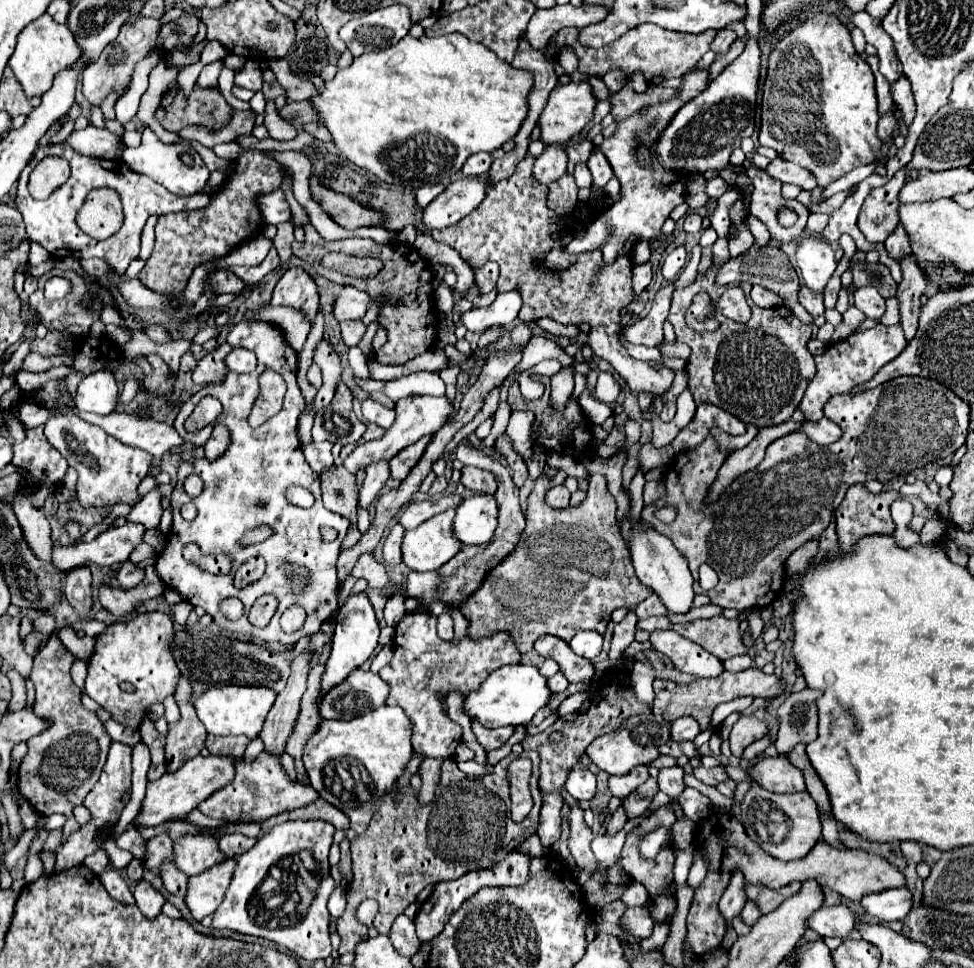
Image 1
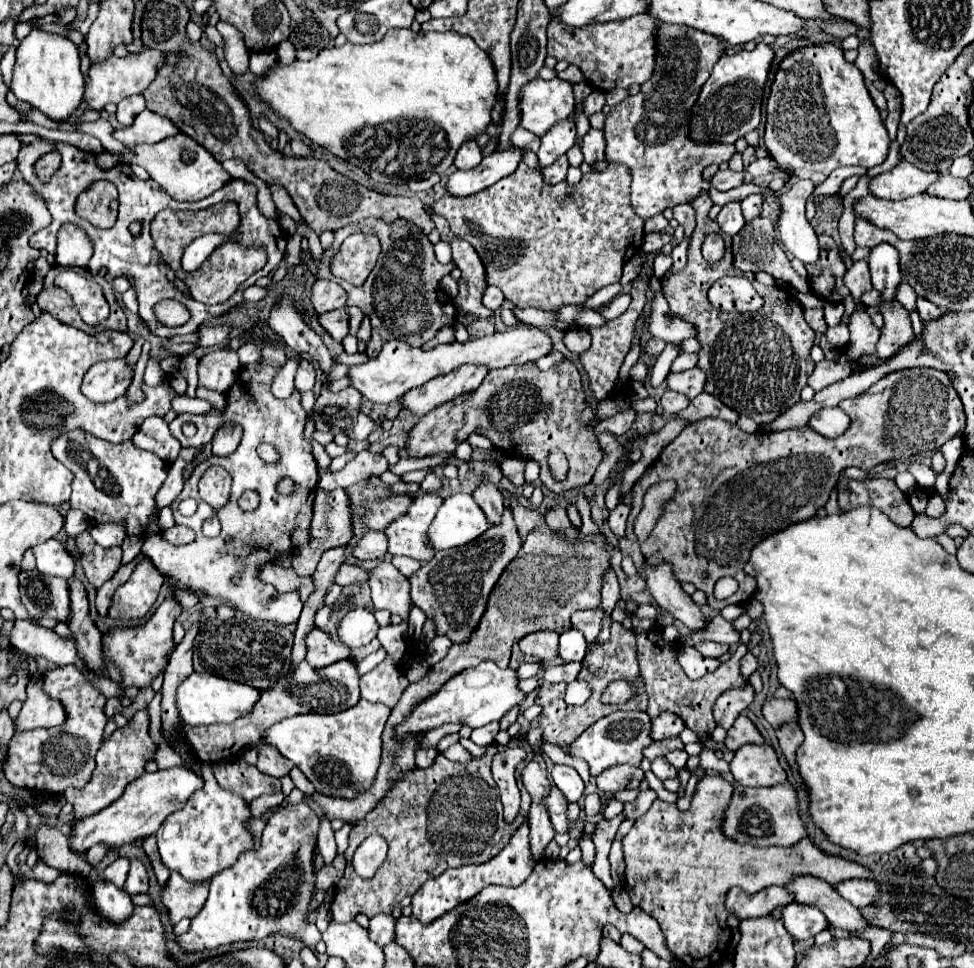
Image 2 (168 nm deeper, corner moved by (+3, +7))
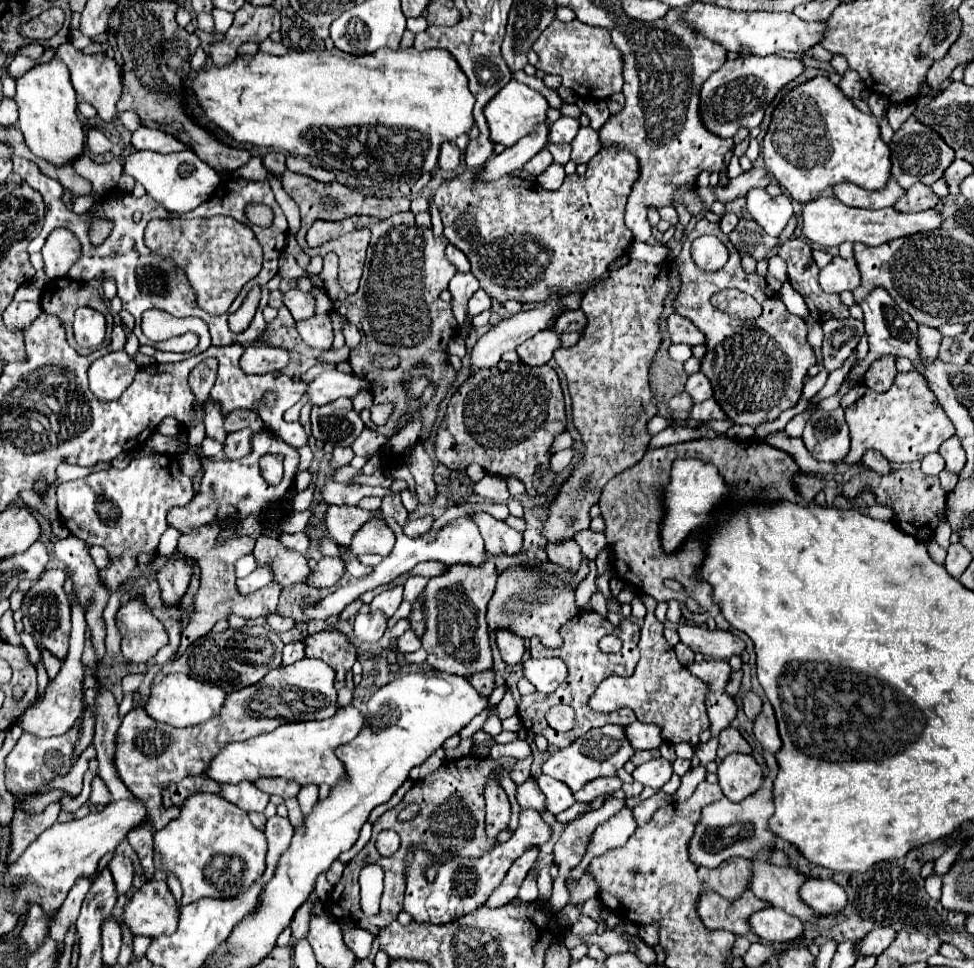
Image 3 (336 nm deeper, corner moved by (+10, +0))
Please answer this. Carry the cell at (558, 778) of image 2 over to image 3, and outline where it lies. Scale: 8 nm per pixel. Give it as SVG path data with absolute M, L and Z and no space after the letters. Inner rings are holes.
M540 775L536 783L542 789L542 793L546 795L546 809L552 815L562 813L562 811L566 811L568 807L572 807L576 803L572 791L562 781L556 781L556 779L548 777L548 775Z

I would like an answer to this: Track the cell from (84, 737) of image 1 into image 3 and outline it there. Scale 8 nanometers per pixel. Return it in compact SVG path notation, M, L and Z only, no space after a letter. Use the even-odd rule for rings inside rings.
M82 719L66 735L50 737L50 739L38 739L36 735L22 733L16 747L6 757L6 787L8 787L8 791L14 795L24 793L24 791L36 789L36 787L56 779L56 777L66 775L70 759L72 759L74 743L76 743L76 737L80 731L80 723L82 723Z

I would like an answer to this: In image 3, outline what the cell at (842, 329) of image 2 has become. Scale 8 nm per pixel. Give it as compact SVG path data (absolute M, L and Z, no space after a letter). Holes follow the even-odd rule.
M821 367L819 373L804 385L802 389L802 397L805 399L810 399L816 395L825 385L828 376L828 371L826 371L824 367Z

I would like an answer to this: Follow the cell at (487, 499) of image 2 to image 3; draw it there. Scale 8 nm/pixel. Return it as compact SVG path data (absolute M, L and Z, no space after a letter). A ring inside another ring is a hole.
M476 513L474 523L478 525L480 535L486 541L486 551L492 557L516 555L522 551L522 543L524 543L522 533L516 529L510 529L504 521L498 521L488 513Z

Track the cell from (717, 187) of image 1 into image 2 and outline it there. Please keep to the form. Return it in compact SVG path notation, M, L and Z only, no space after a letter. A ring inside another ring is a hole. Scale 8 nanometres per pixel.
M719 170L711 178L711 184L717 190L731 190L731 188L737 188L741 182L743 182L743 174L737 174L737 172L731 172L731 170Z

